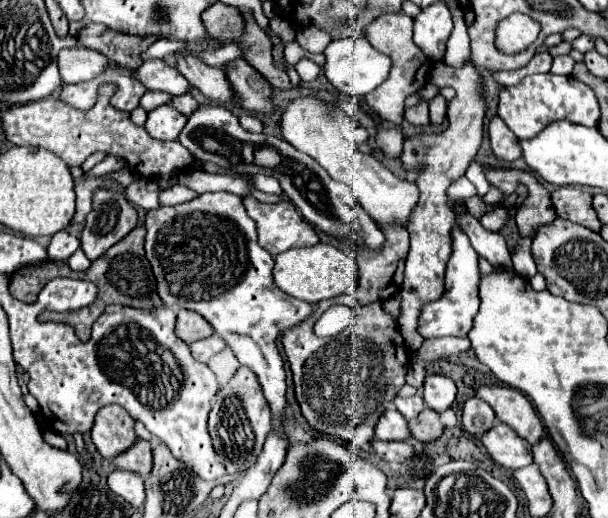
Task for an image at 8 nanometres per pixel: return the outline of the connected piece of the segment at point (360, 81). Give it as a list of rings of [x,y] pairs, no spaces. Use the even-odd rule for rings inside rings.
[[[340,38],[340,40],[332,40],[326,50],[324,50],[324,56],[326,56],[326,78],[328,82],[344,92],[344,94],[350,94],[350,96],[356,96],[356,98],[364,98],[368,92],[376,90],[386,78],[388,78],[388,72],[392,68],[392,58],[378,52],[368,40],[356,40],[356,38]]]

